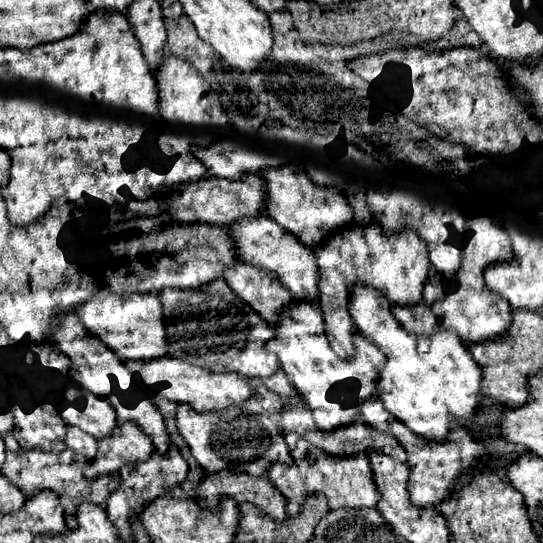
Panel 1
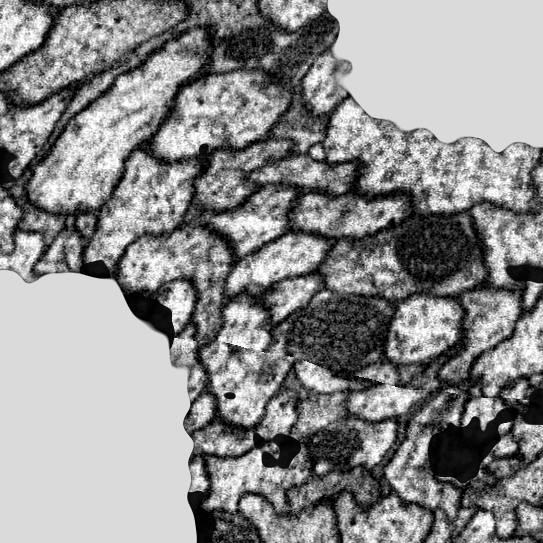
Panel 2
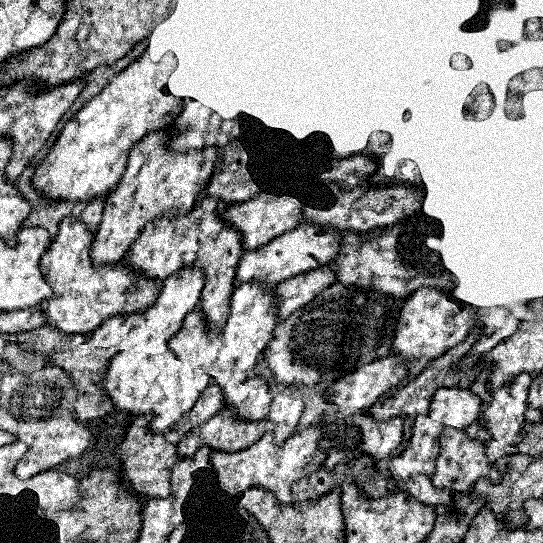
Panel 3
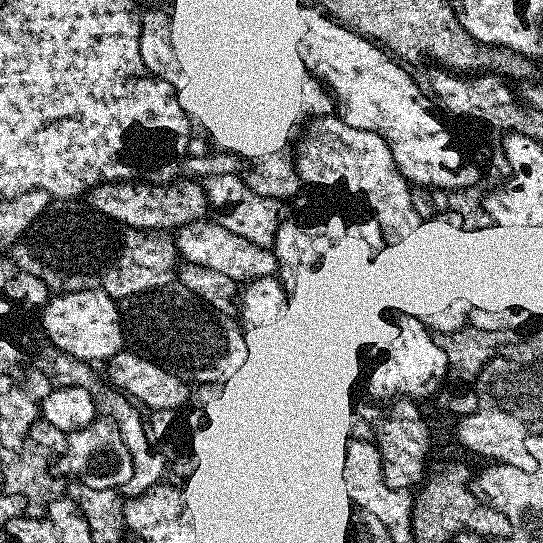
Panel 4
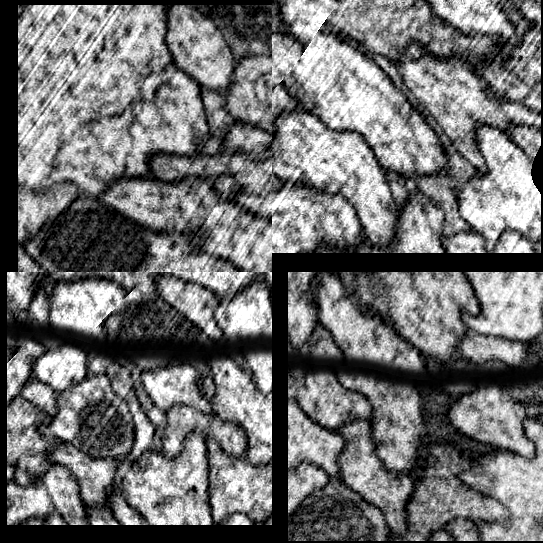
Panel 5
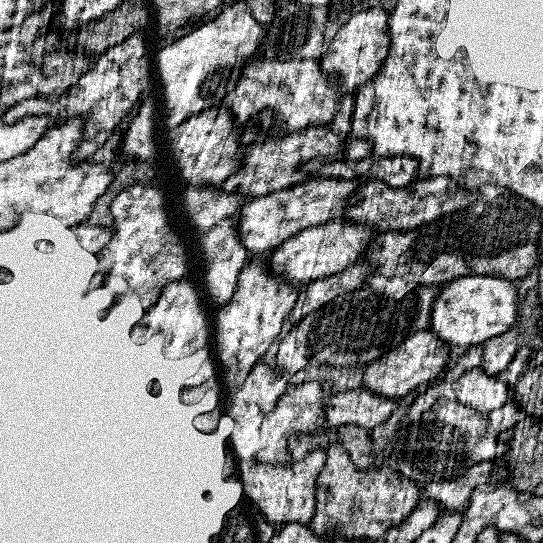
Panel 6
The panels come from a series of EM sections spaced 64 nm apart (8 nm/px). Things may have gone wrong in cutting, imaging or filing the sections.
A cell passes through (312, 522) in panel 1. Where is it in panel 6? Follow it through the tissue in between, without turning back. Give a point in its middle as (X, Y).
(282, 495)

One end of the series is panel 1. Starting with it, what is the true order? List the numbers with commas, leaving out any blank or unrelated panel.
1, 2, 3, 4, 5, 6

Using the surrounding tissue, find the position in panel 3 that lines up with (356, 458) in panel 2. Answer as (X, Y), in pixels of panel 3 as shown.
(357, 458)

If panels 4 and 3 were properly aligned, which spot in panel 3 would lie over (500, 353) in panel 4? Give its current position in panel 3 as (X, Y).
(60, 356)

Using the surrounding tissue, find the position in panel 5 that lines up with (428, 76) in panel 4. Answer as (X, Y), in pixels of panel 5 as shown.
(413, 79)

